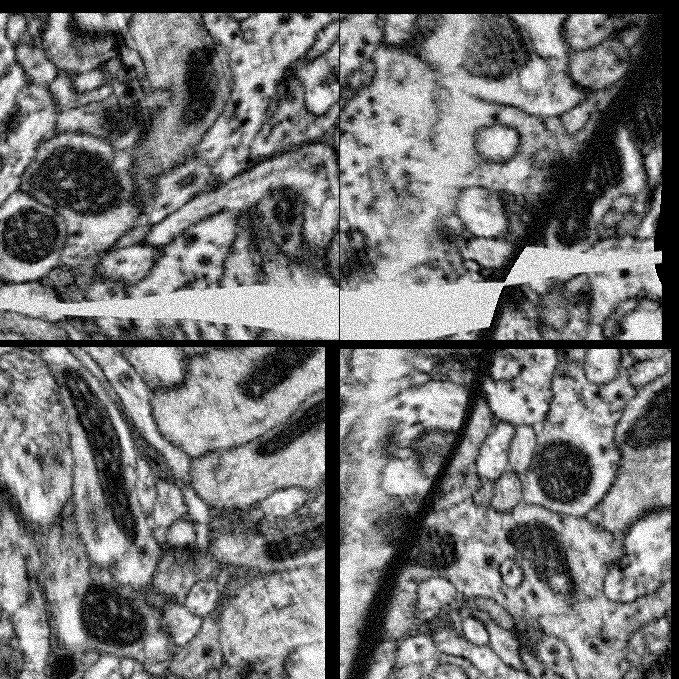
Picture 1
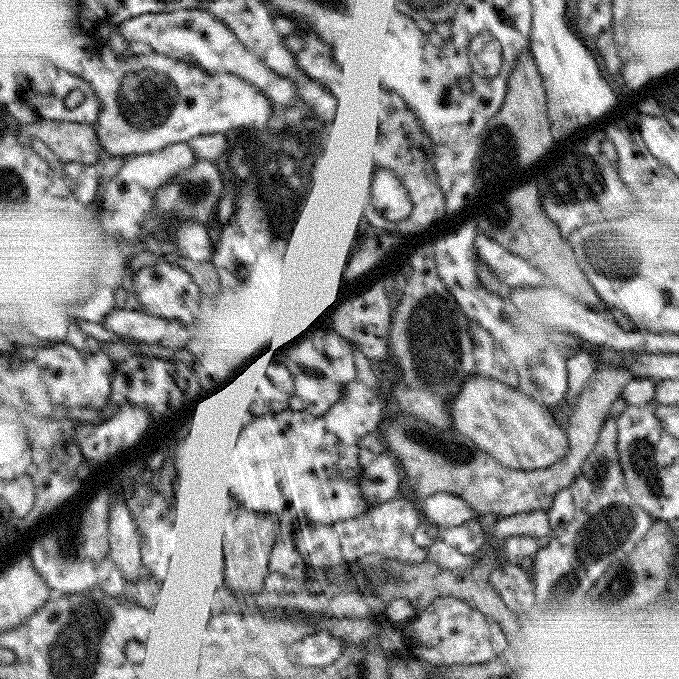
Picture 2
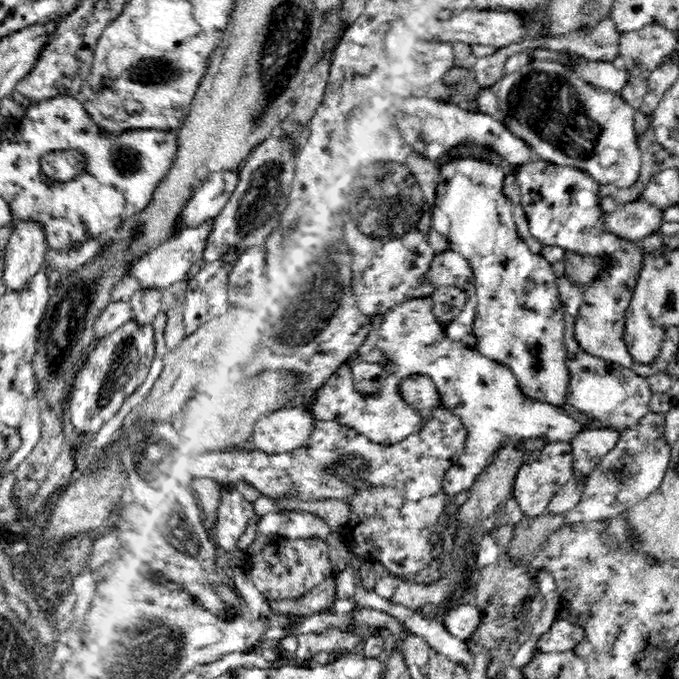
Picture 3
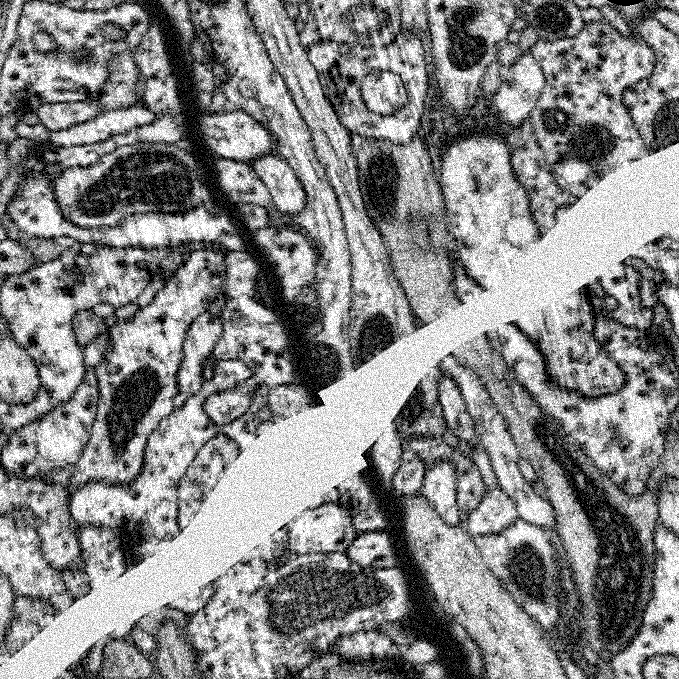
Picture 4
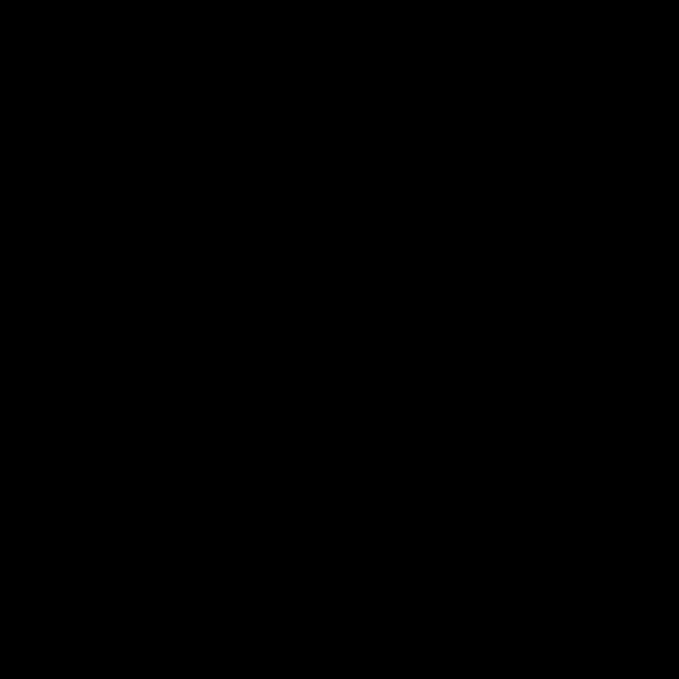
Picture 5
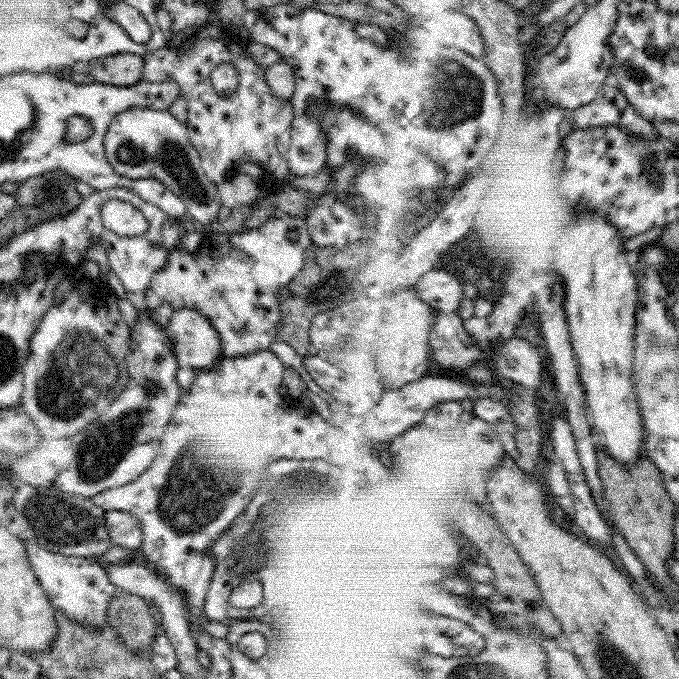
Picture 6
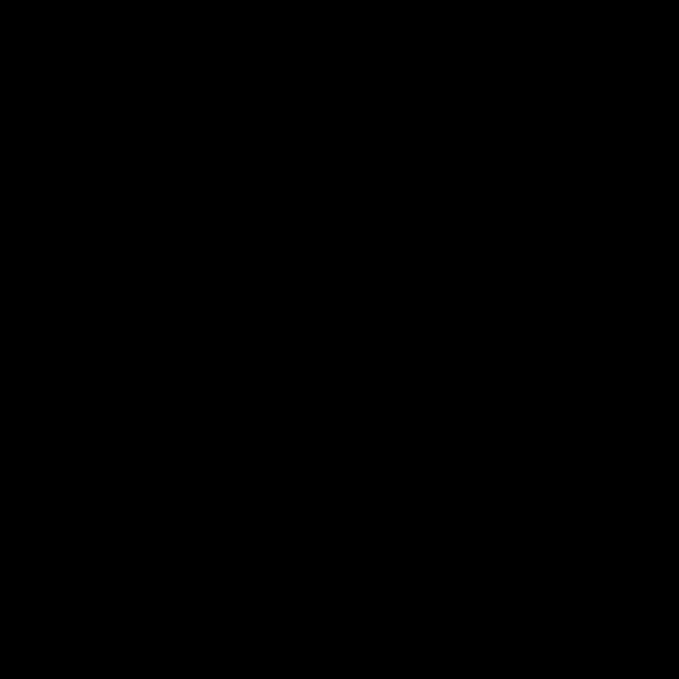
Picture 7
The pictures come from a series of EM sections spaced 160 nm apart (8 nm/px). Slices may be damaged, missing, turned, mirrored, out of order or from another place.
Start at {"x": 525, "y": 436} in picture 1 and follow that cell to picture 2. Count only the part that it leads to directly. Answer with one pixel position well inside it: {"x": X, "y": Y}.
{"x": 125, "y": 543}

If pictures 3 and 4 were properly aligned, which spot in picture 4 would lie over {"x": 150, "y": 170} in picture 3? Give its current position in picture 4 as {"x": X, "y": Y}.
{"x": 524, "y": 365}

